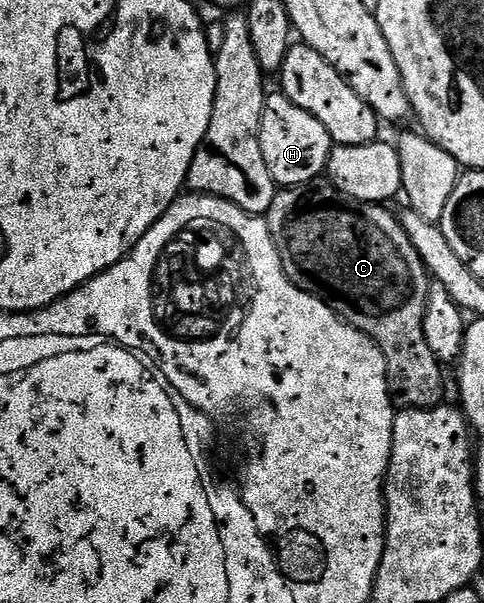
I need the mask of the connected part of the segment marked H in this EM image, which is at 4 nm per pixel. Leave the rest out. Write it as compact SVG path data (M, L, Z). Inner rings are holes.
M280 91L270 92L265 98L259 143L263 147L263 159L267 159L267 171L271 171L281 187L318 180L328 170L329 157L335 148L327 127L315 115L303 111L303 107L295 107Z

